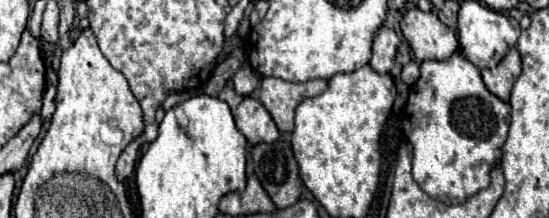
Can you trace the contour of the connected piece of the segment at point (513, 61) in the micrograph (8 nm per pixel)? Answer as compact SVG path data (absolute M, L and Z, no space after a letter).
M511 47L509 53L505 55L505 59L495 69L481 69L481 75L483 75L487 89L493 95L497 95L501 101L507 103L511 89L513 89L513 83L521 75L519 51L515 47Z

